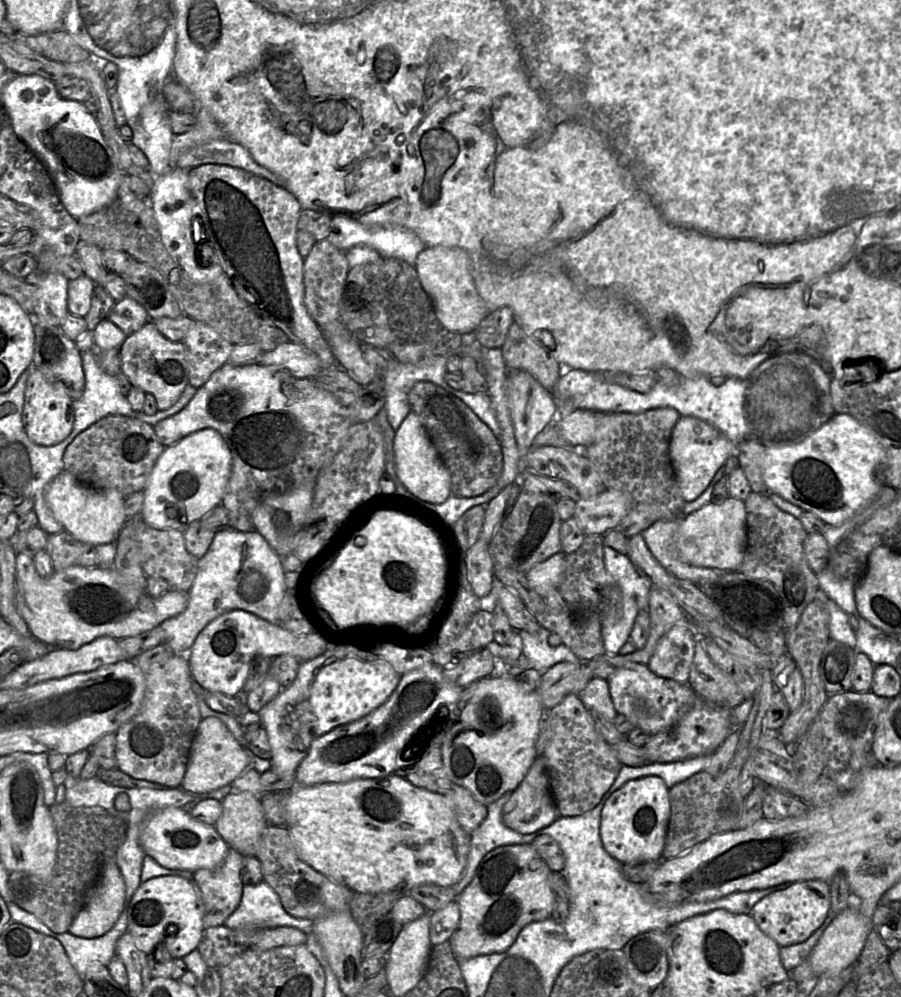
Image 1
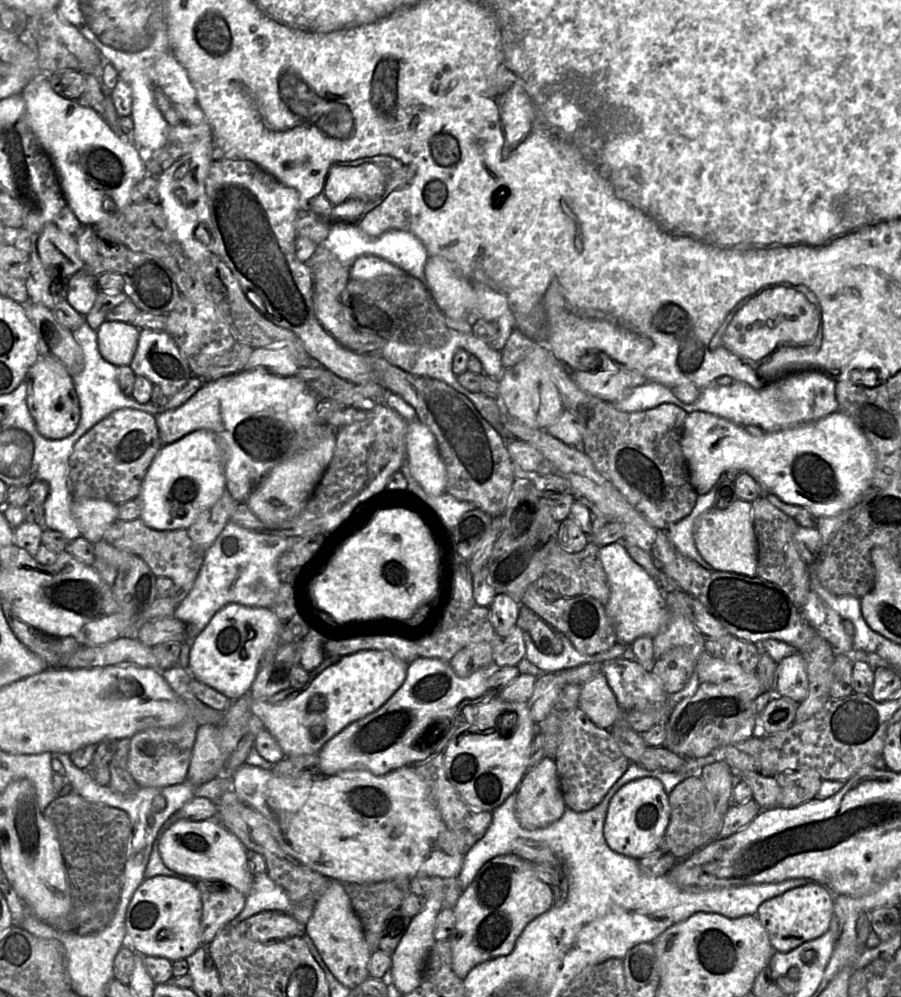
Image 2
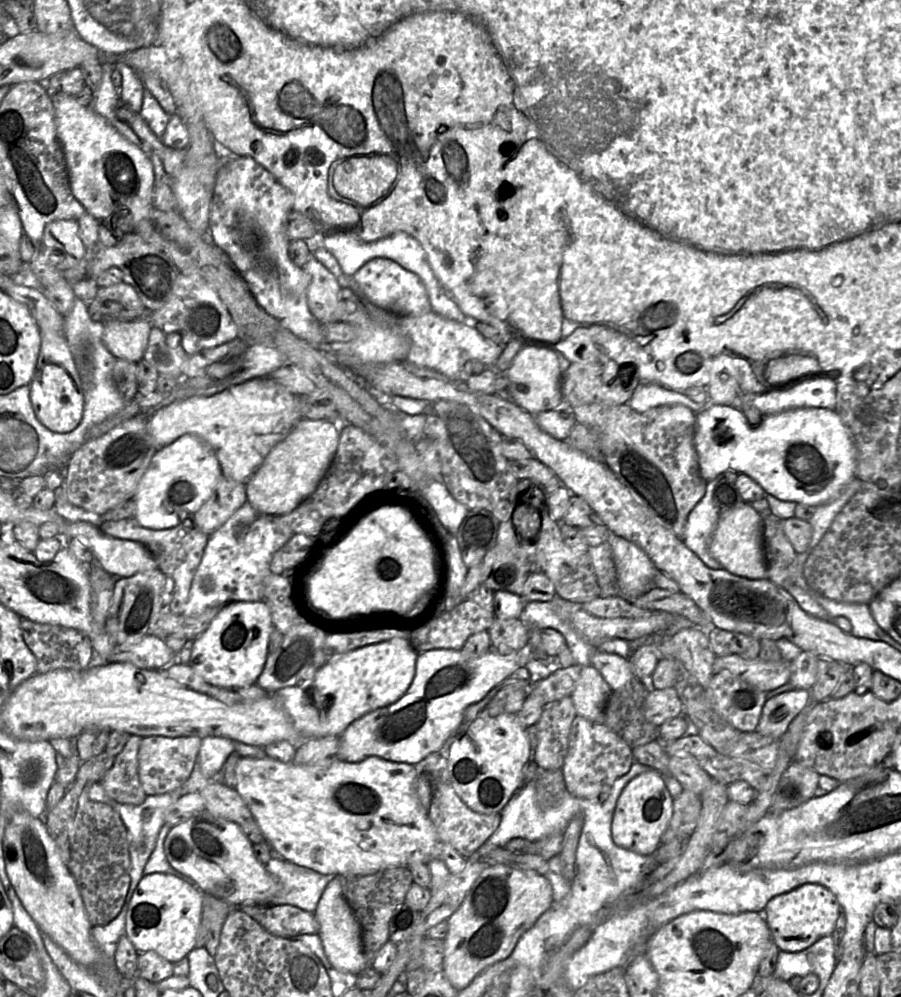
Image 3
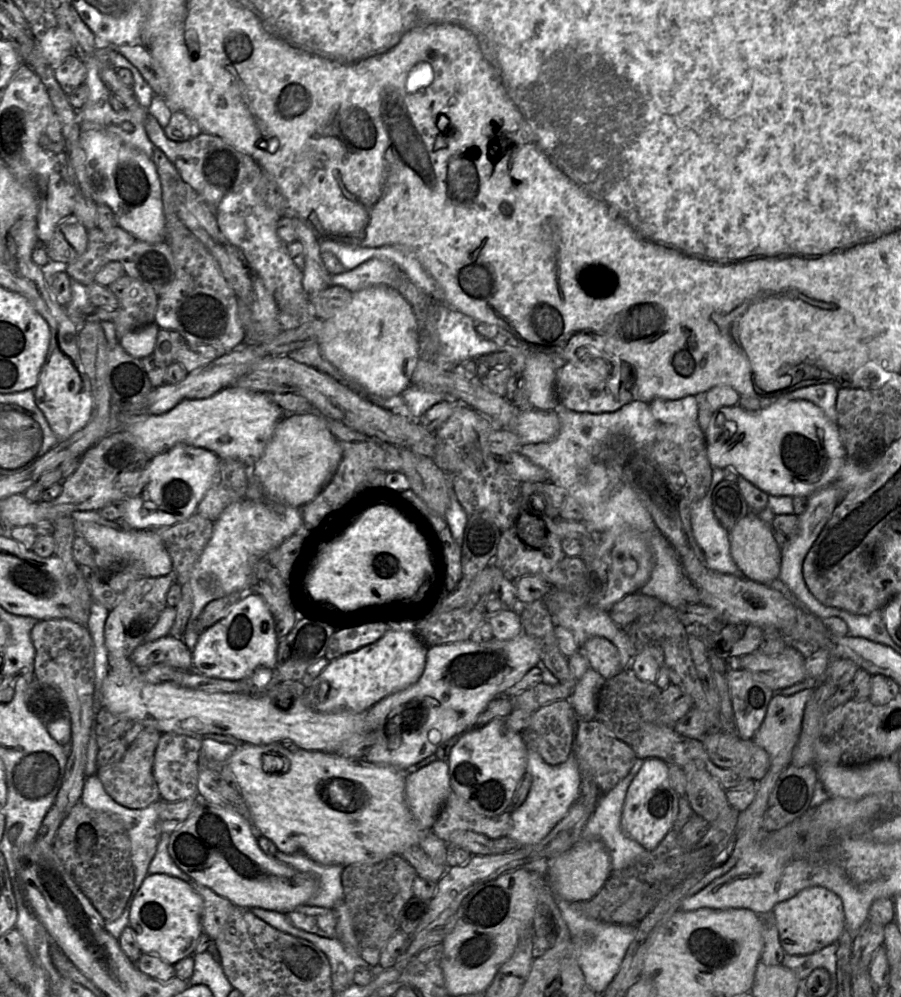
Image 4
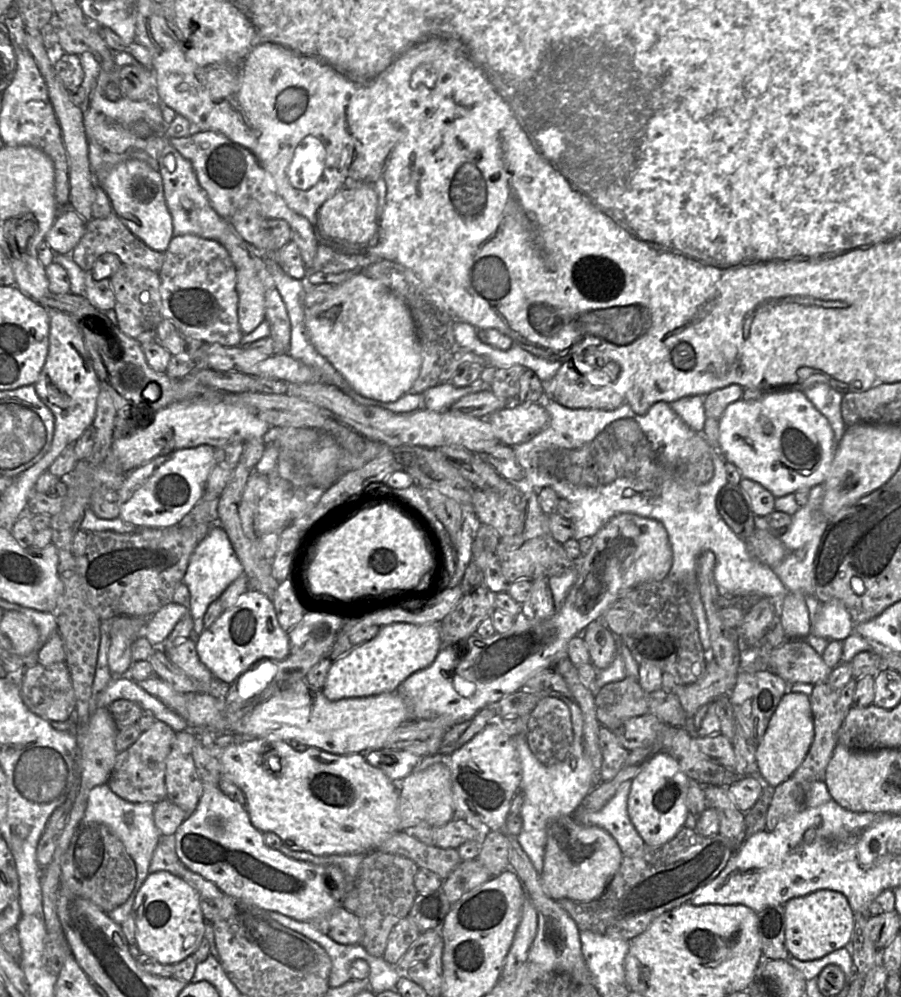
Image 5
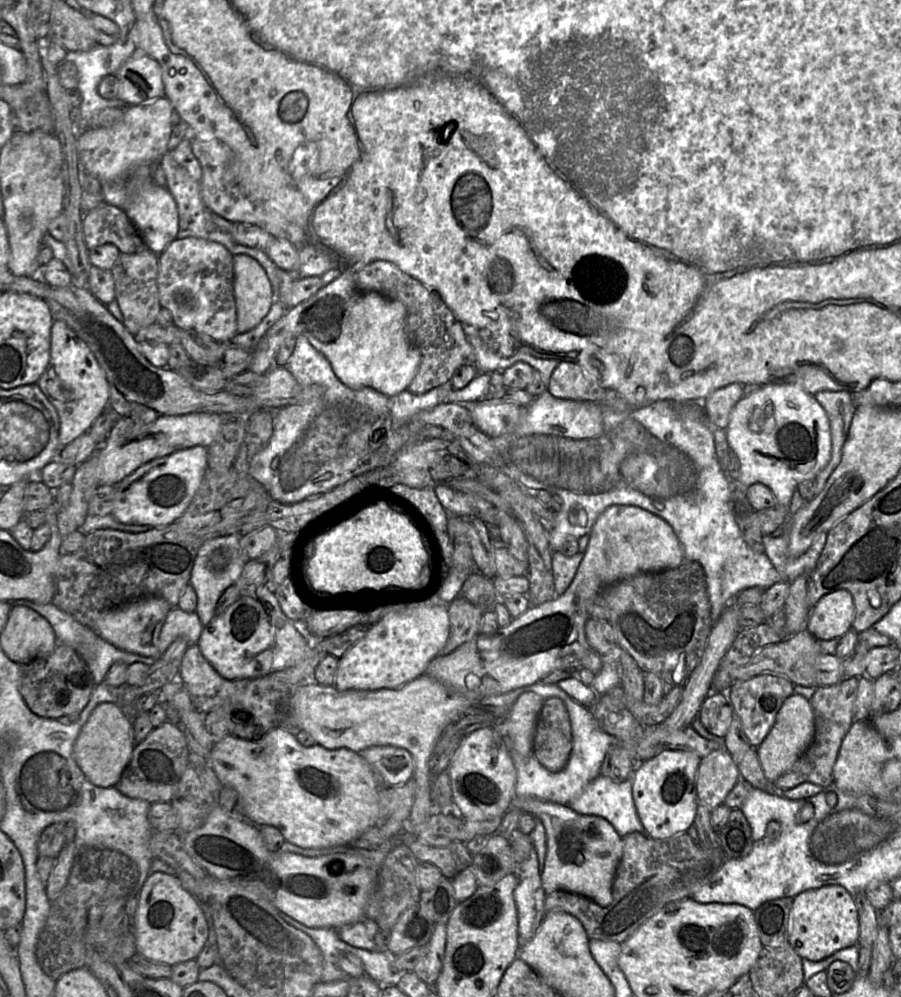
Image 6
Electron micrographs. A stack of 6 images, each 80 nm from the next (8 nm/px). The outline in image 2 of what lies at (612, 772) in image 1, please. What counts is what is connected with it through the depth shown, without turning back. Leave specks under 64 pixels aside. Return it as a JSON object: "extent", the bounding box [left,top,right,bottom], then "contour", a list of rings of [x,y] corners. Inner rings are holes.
{"extent":[554,707,631,812],"contour":[[[579,707],[571,710],[563,721],[562,741],[557,749],[554,761],[557,766],[557,774],[565,805],[576,812],[588,811],[597,806],[631,763],[622,753],[610,729],[598,727]]]}

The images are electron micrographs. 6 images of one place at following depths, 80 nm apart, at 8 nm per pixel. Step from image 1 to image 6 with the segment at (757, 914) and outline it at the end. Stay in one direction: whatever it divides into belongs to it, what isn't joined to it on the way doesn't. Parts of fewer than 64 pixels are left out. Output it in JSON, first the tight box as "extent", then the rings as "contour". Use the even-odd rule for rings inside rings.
{"extent":[788,885,859,961],"contour":[[[840,885],[804,891],[793,898],[788,943],[802,958],[821,961],[859,940],[859,917],[854,896]]]}

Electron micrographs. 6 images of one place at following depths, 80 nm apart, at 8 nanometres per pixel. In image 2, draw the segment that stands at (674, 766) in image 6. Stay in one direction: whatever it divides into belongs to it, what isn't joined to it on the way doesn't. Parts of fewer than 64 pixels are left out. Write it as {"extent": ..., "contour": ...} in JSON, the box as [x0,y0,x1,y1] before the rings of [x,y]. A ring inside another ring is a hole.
{"extent":[603,777,669,859],"contour":[[[642,777],[626,783],[612,797],[603,834],[613,851],[639,859],[660,847],[669,823],[669,794],[662,782],[655,777]]]}

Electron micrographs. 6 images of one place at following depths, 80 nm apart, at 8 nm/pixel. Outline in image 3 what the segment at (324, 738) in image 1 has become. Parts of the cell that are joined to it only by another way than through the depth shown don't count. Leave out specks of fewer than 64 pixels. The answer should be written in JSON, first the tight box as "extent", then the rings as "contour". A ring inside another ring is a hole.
{"extent":[336,643,532,764],"contour":[[[528,643],[527,647],[508,655],[501,655],[490,649],[477,658],[468,657],[460,650],[452,649],[432,649],[418,653],[415,675],[406,693],[397,701],[374,710],[350,724],[339,735],[336,758],[348,763],[358,763],[369,757],[376,757],[395,763],[417,764],[437,752],[448,739],[461,731],[464,712],[469,706],[481,701],[517,669],[525,667],[532,657]]]}

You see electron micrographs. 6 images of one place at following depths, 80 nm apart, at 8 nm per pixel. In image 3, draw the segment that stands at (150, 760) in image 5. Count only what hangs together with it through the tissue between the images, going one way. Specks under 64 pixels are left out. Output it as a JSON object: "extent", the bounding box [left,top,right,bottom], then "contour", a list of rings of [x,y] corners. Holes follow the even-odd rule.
{"extent":[100,735,147,805],"contour":[[[131,735],[100,782],[107,795],[122,804],[140,805],[147,797],[138,775],[138,751],[142,738]]]}

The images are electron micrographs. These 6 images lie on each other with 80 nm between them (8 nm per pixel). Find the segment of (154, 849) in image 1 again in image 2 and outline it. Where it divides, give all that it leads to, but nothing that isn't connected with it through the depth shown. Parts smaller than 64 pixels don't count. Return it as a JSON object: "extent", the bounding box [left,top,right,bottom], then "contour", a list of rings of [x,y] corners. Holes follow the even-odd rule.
{"extent":[158,818,254,895],"contour":[[[217,818],[176,820],[158,838],[158,849],[163,863],[177,873],[191,876],[197,881],[212,881],[222,887],[232,886],[244,895],[251,889],[254,875],[248,866],[248,851]]]}

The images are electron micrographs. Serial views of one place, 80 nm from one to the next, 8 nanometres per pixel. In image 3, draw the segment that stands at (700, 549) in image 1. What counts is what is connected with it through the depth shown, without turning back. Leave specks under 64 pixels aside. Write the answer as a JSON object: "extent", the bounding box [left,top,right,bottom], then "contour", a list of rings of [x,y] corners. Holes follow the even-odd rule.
{"extent":[709,503,767,580],"contour":[[[744,503],[732,512],[719,515],[719,521],[709,544],[710,554],[730,573],[751,580],[767,579],[764,552],[763,519],[750,503]]]}

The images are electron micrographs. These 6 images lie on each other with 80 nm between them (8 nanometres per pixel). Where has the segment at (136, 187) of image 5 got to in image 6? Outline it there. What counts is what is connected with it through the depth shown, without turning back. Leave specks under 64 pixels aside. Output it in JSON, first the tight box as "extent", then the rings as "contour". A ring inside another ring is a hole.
{"extent":[123,181,178,256],"contour":[[[148,181],[123,210],[146,247],[158,256],[177,239],[178,209],[167,188]]]}

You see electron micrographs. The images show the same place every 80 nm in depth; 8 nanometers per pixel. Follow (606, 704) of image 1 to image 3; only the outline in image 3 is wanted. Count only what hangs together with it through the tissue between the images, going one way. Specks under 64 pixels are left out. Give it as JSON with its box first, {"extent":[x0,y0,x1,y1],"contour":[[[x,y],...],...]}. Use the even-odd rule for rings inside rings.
{"extent":[571,665,611,724],"contour":[[[583,665],[580,678],[571,694],[576,714],[591,722],[604,724],[604,708],[611,691],[596,668]]]}

